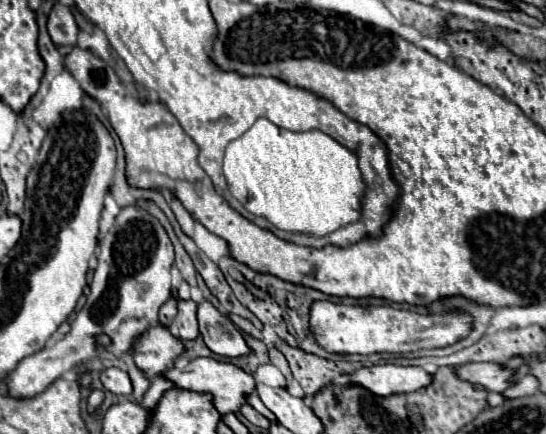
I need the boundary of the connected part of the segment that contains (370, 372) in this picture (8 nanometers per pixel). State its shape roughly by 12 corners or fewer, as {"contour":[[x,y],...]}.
{"contour":[[371,366],[349,374],[375,396],[415,392],[431,376],[415,366]]}

